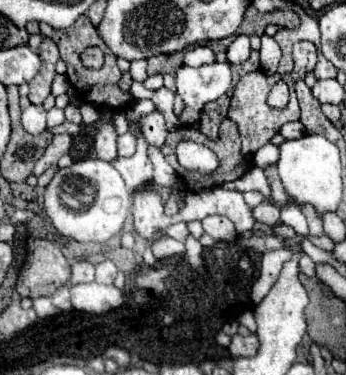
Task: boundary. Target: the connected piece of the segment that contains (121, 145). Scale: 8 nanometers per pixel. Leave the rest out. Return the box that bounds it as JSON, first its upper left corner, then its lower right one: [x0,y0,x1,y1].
[118,133,136,157]

